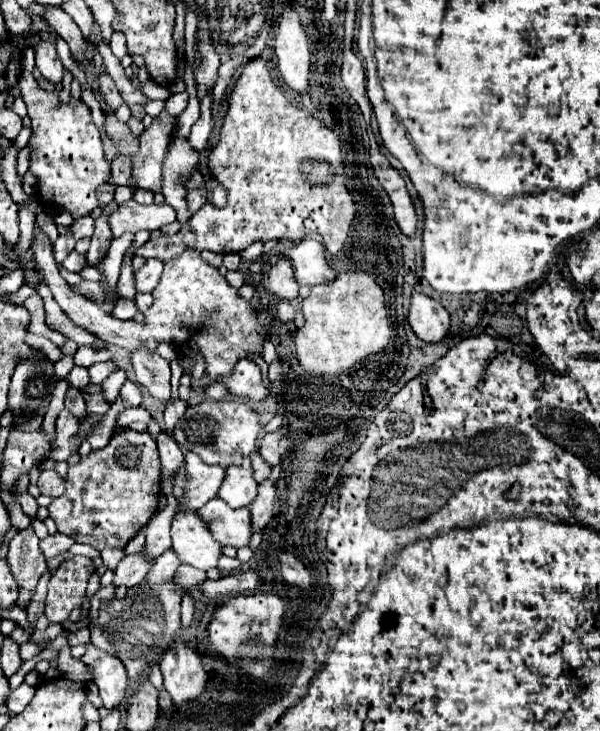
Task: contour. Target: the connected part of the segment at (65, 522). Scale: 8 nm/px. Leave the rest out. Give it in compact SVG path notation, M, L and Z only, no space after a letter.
M121 429L113 435L107 447L93 449L87 457L81 457L77 465L69 467L65 475L65 493L51 501L51 505L47 507L49 517L55 521L57 533L69 535L71 539L75 539L75 543L87 543L99 551L105 547L123 549L129 539L133 539L137 531L141 531L155 515L159 501L159 477L161 461L155 439L147 431L139 433L131 429Z

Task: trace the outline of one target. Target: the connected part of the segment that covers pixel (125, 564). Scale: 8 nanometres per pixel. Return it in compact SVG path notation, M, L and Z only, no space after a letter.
M141 553L135 555L127 555L121 559L121 563L115 567L115 577L113 577L113 585L115 587L135 587L139 585L147 571L153 567L153 561L145 561Z

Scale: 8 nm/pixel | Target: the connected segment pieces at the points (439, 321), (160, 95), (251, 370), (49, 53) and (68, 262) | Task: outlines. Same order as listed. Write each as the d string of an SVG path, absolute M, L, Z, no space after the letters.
M413 291L407 319L409 319L413 333L425 343L437 343L449 331L447 309L439 301L431 299L419 291Z
M133 75L133 77L131 77L131 83L133 83L133 87L139 89L147 99L161 99L161 101L167 101L167 97L169 97L169 91L163 89L161 85L157 85L155 81L149 81L149 83L145 83L145 87L143 87L143 85L139 83L139 79Z
M239 359L233 373L229 377L219 377L217 383L223 383L231 395L241 399L263 401L269 395L269 387L261 381L261 369L249 359Z
M37 43L35 45L35 61L37 61L37 69L41 71L43 79L59 85L63 79L63 65L61 59L55 51L55 45L51 43Z
M71 251L71 253L67 255L67 259L63 261L63 267L65 267L67 271L71 271L71 273L79 273L85 265L87 265L87 263L85 263L85 257L83 257L81 253L77 253L77 251Z

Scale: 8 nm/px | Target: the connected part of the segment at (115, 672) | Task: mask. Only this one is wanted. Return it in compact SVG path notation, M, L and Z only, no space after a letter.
M89 645L87 653L81 657L81 661L91 667L93 683L99 689L103 705L107 709L121 705L127 697L127 671L125 671L123 663L119 661L119 657L99 651Z

